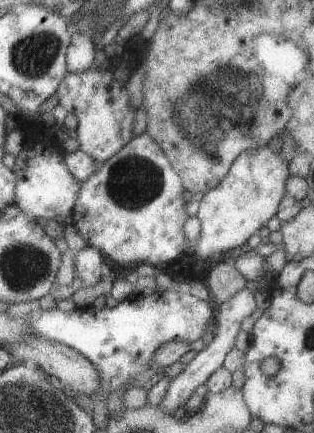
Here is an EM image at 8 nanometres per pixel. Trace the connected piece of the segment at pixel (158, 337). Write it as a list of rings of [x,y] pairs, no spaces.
[[[157,286],[152,294],[148,296],[134,295],[129,299],[119,302],[115,307],[95,310],[95,307],[79,308],[73,311],[63,311],[56,309],[43,310],[40,306],[34,306],[29,313],[29,328],[33,330],[35,336],[61,342],[77,349],[83,356],[88,357],[100,372],[101,388],[105,392],[117,392],[121,388],[129,387],[143,388],[149,392],[159,380],[165,376],[165,368],[155,364],[154,356],[157,349],[165,342],[179,340],[179,342],[192,343],[202,338],[205,330],[209,328],[211,320],[214,320],[216,305],[212,302],[201,300],[191,295],[187,290],[166,290],[162,286]]]

